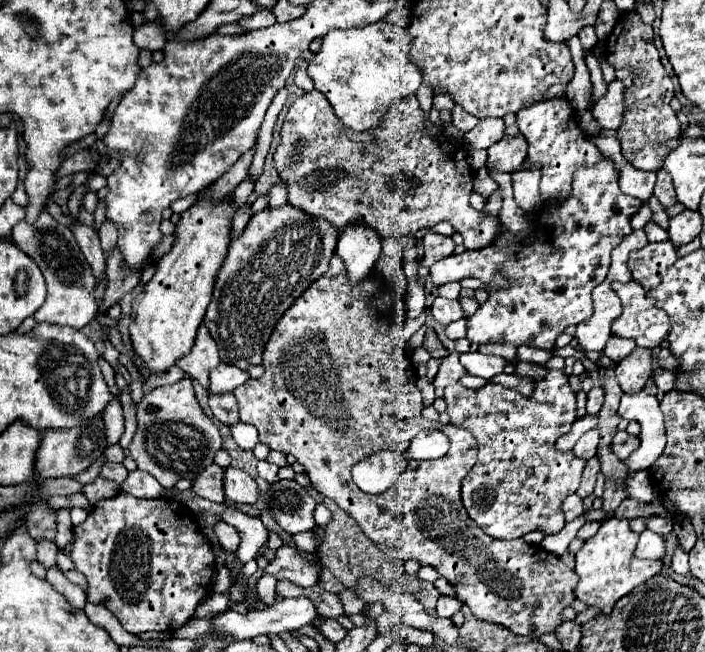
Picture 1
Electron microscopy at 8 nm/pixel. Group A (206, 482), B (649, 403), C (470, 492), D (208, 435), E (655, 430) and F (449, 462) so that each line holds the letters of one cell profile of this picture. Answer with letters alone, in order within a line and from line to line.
A
B E
C
D
F

